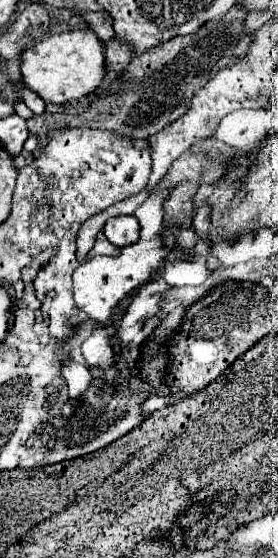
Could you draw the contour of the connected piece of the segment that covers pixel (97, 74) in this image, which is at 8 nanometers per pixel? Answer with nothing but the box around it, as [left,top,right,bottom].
[22,29,106,105]

